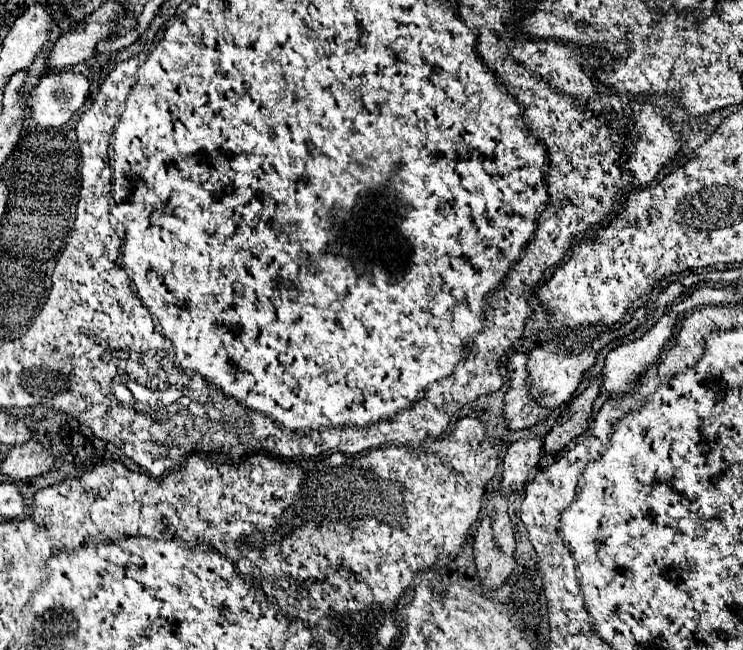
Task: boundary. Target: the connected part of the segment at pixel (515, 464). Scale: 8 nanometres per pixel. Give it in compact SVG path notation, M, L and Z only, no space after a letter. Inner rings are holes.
M518 439L502 459L502 489L522 489L542 453L542 439Z

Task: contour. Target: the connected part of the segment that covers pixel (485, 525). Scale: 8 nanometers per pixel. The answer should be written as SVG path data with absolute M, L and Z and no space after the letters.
M482 521L474 533L474 563L480 583L486 591L498 589L514 571L516 559L496 549L490 521Z

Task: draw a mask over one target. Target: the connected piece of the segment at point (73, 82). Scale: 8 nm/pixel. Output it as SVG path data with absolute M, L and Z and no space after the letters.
M52 71L52 73L44 75L40 79L40 83L28 93L26 109L30 111L30 117L36 125L40 125L40 127L60 127L68 119L72 119L72 115L82 107L82 103L86 101L88 89L90 89L90 83L84 75L74 73L74 71Z

